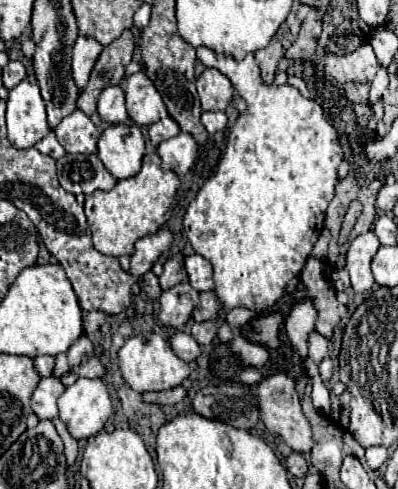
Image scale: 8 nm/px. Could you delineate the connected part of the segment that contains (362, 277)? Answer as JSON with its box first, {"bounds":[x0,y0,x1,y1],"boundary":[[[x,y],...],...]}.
{"bounds":[345,231,379,293],"boundary":[[[367,231],[351,241],[347,251],[347,265],[345,269],[351,275],[351,285],[355,293],[365,293],[373,287],[375,279],[371,273],[371,259],[379,249],[379,239],[373,231]]]}

